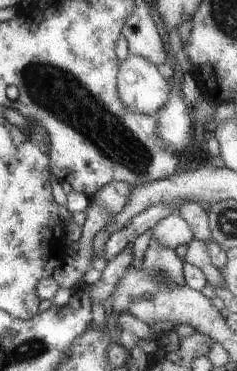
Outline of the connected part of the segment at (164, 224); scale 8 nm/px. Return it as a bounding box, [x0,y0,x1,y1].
[151,213,194,250]

